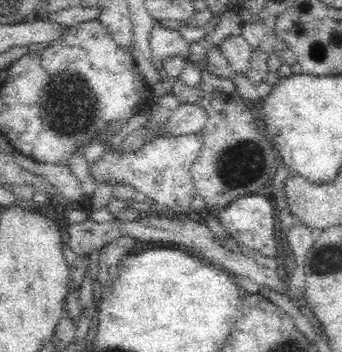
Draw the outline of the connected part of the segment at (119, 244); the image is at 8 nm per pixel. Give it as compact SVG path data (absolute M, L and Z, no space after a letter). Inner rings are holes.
M121 235L109 241L99 254L99 270L95 280L106 289L117 278L118 266L123 256L129 254L137 240L129 235Z

